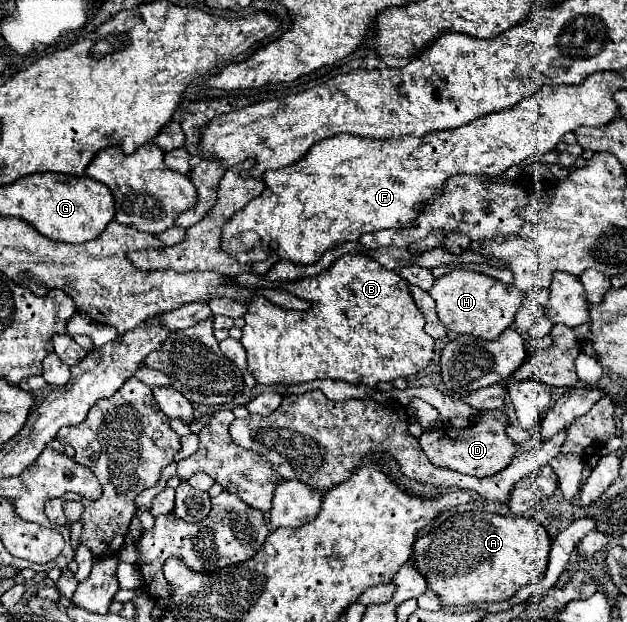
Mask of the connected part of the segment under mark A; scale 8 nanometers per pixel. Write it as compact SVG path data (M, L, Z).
M454 513L438 523L432 531L418 537L414 543L414 565L426 577L428 587L436 591L444 605L470 605L470 603L494 603L510 599L520 587L538 583L548 567L550 537L542 523L530 517L502 517L492 513Z

